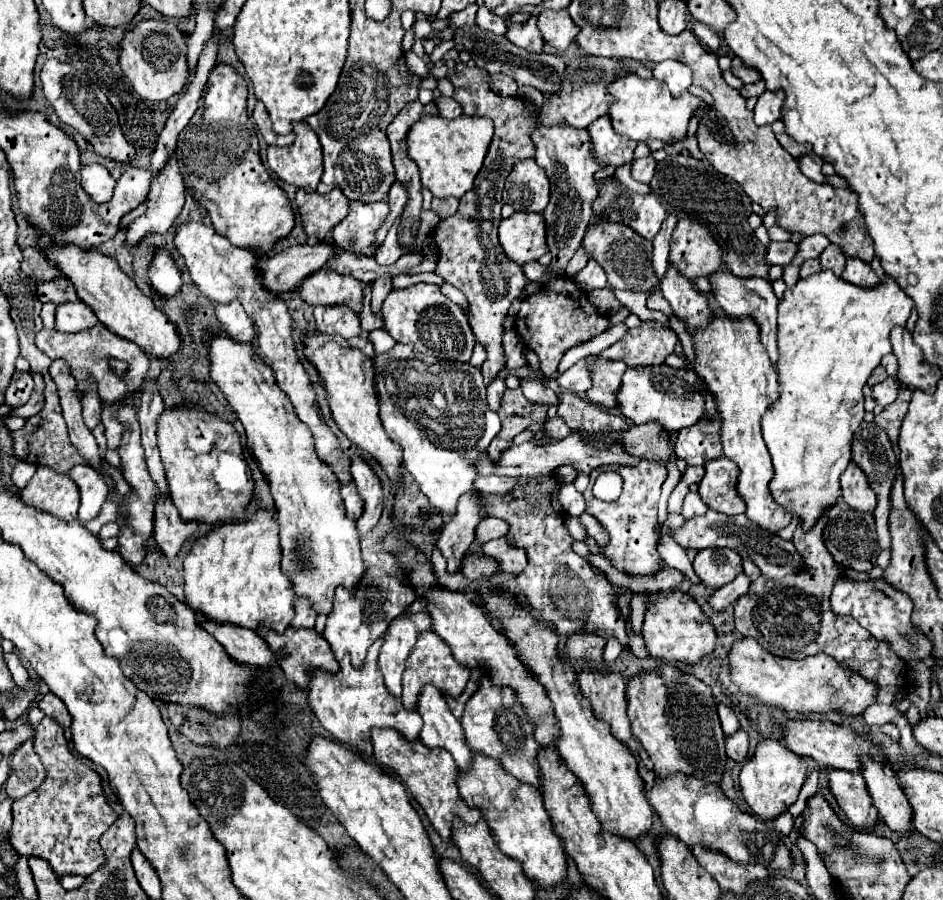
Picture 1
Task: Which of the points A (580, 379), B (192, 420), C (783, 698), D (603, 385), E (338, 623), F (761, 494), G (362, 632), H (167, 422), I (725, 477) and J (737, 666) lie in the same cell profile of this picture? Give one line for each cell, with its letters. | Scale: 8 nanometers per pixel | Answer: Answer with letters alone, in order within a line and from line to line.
A
B H
C J
D
E G
F
I

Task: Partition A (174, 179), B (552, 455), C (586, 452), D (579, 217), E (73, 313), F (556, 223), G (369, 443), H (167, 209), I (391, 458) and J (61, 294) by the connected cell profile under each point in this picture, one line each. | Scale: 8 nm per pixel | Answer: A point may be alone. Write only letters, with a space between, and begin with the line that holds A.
A H
B C
D F
E
G I
J

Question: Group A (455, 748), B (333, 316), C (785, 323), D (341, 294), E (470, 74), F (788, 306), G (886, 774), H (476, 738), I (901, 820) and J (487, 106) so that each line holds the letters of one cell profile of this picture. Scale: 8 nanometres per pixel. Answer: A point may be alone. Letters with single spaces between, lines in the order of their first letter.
A
B
C F
D
E J
G I
H

